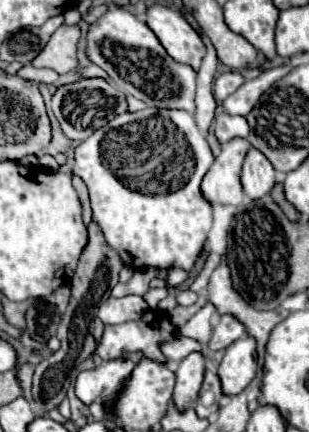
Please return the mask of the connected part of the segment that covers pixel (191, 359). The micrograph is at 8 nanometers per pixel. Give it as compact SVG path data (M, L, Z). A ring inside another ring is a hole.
M191 352L179 362L175 370L177 384L175 384L175 394L173 394L179 410L185 410L197 398L203 376L205 376L205 366L207 366L207 358L201 352Z

